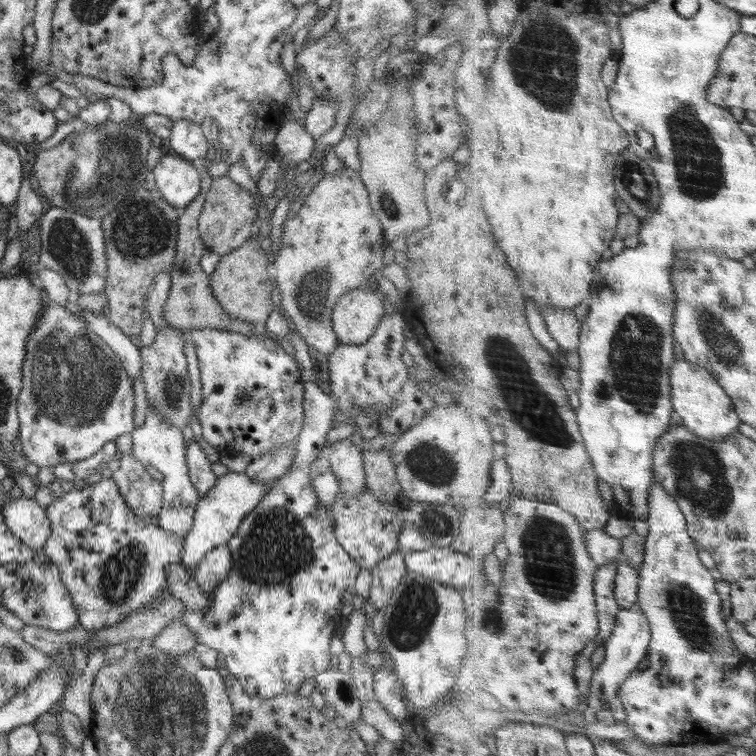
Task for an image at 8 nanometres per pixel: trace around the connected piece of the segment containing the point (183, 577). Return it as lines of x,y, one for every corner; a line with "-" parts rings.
182,565
170,566
167,570
169,594
174,594
185,604
185,610
205,612
210,601
208,596
201,591
195,577

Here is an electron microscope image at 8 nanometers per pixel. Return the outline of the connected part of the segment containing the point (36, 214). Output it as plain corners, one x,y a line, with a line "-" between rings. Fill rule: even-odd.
28,179
21,182
21,189
16,201
16,224
18,225
20,233
28,231
36,220
40,220
44,214
44,203
37,195

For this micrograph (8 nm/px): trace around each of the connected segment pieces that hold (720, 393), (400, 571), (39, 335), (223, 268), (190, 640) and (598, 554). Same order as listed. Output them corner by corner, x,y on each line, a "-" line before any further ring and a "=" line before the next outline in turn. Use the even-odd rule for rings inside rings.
680,359
672,370
671,381
675,411
681,416
684,424
698,436
708,440
723,441
734,435
742,426
743,420
740,418
735,400
706,368
687,359
=
397,549
388,558
381,560
372,570
369,602
378,610
385,610
393,590
407,573
404,551
=
47,299
43,306
43,311
41,312
33,331
27,336
26,360
24,360
24,366
22,366
22,373
22,388
17,398
19,436
25,458
32,461
32,464
36,464
36,466
49,466
53,468
58,464
66,464
67,462
76,462
90,458
91,456
94,456
104,444
115,441
118,436
130,436
130,433
135,429
134,379
129,378
126,371
124,371
124,365
120,363
118,356
112,352
108,344
91,331
91,328
81,317
76,317
68,311
68,309
54,304
54,302
51,302
49,299
=
248,238
242,246
222,255
210,277
215,300
232,317
264,328
268,315
276,308
271,300
270,256
261,248
258,238
=
180,620
170,621
153,639
152,647
164,652
164,657
193,651
198,644
193,632
=
602,530
586,532
587,549
599,566
614,563
623,554
623,539

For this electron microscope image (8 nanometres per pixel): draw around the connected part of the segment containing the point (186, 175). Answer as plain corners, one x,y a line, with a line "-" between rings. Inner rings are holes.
163,154
154,168
156,193
172,206
185,207
200,192
200,175
196,163
180,156

